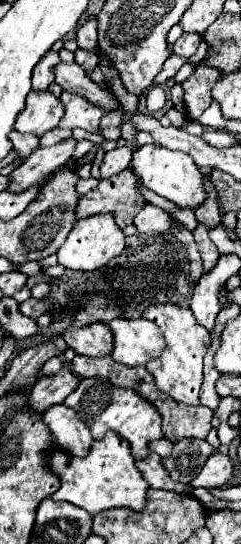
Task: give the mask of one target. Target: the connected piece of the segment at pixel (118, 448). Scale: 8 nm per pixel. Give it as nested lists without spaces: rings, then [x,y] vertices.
[[[105,432],[103,440],[91,442],[91,452],[83,458],[77,458],[59,446],[53,446],[47,456],[47,468],[59,476],[61,488],[51,496],[53,500],[65,500],[79,508],[85,508],[91,516],[97,516],[101,510],[125,506],[133,512],[141,512],[147,498],[147,482],[143,480],[141,472],[135,468],[135,460],[131,454],[131,446],[121,436],[113,432]]]

